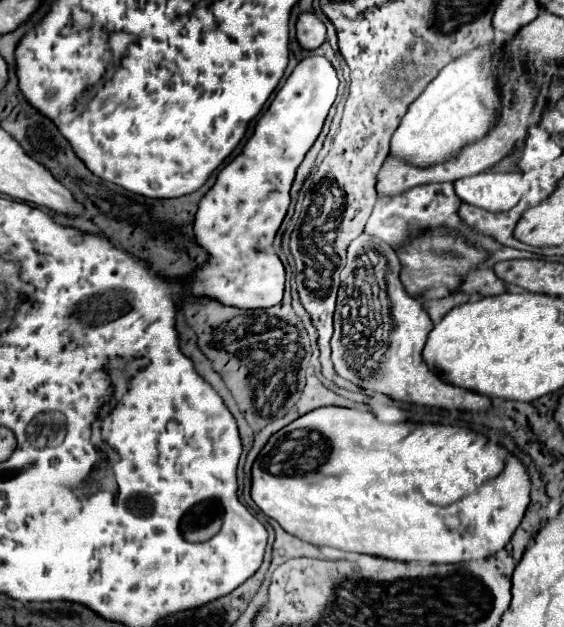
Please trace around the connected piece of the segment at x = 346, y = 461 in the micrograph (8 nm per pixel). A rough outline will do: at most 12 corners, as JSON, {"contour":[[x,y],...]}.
{"contour":[[320,407],[252,499],[312,545],[500,551],[526,469],[482,433]]}

